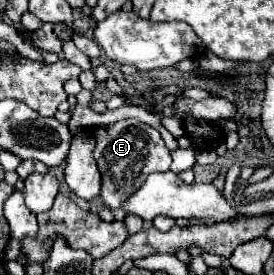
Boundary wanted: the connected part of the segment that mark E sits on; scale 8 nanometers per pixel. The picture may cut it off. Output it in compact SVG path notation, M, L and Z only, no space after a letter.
M123 119L111 125L101 125L93 129L97 137L97 147L93 151L95 161L101 171L101 201L117 209L121 203L131 197L153 171L169 171L171 157L165 147L165 141L157 129L137 119Z

